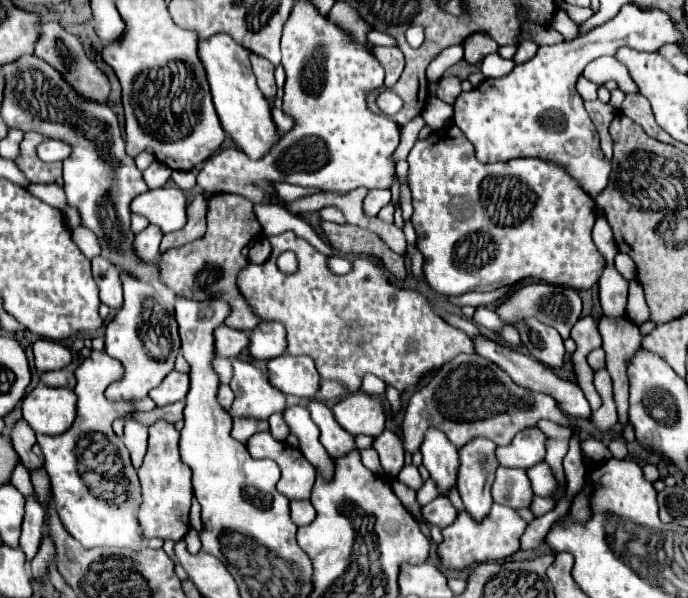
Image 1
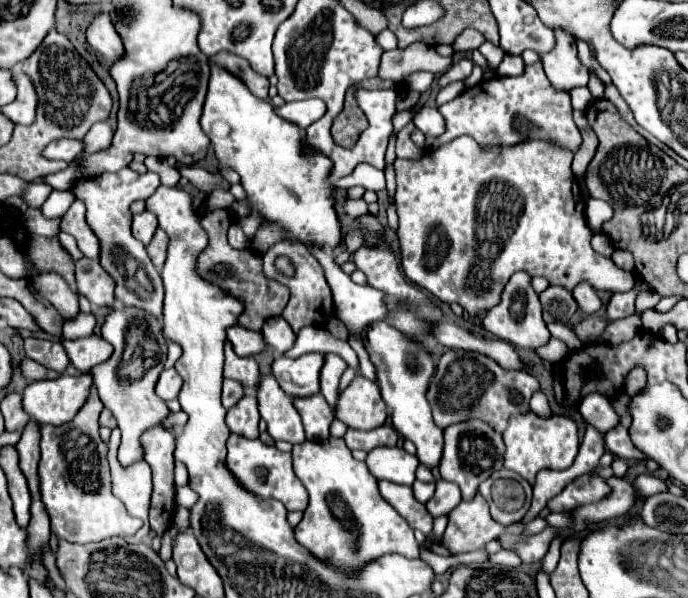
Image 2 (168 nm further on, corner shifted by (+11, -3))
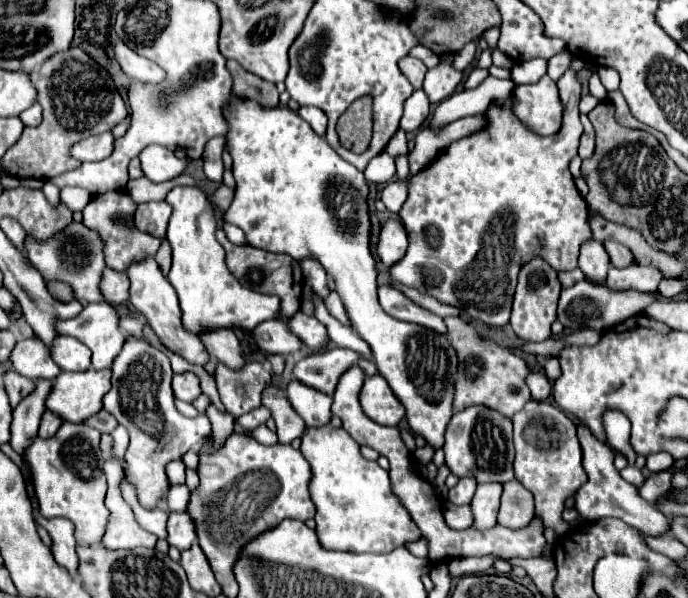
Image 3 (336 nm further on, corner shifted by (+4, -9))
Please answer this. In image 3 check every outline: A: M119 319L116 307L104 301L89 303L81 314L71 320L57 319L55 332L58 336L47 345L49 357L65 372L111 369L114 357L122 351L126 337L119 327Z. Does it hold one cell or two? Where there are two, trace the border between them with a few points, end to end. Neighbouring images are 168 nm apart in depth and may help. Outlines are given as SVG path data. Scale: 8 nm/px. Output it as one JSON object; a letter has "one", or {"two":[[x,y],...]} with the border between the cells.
{"A":{"two":[[58,336],[67,335],[79,339],[90,350],[91,368]]}}

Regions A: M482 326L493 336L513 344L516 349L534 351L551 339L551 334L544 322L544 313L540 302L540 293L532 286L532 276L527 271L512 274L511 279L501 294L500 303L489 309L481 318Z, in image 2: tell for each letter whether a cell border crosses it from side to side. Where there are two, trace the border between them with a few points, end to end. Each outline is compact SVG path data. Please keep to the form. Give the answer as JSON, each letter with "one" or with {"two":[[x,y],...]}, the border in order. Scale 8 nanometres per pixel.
{"A":"one"}

